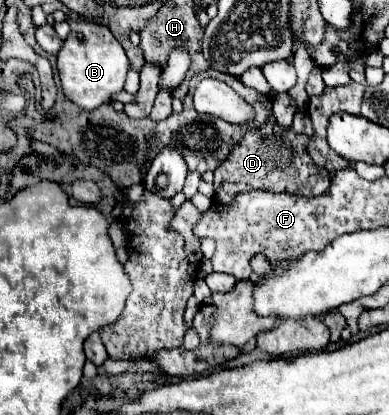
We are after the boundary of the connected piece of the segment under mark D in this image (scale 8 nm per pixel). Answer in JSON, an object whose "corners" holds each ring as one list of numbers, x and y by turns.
{"corners":[[273,116,267,124,249,128,245,140,241,140,241,144,227,156,225,164,215,172,215,200,227,204,239,192,251,190,287,192,303,198,325,194,331,186,331,176,307,156,307,144,307,136,295,134,293,128,281,128]]}

